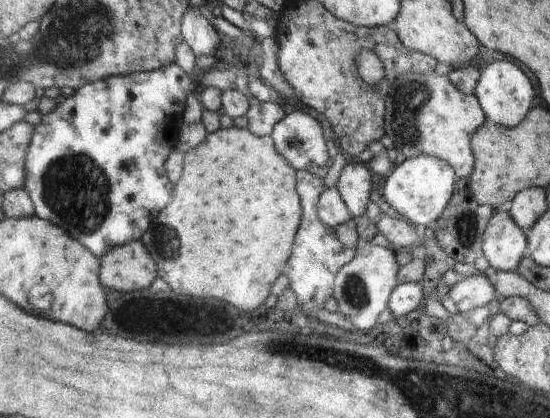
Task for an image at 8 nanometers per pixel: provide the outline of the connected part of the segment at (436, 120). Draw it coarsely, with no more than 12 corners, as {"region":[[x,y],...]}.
{"region":[[403,73],[385,97],[385,134],[407,158],[475,162],[478,98],[449,76]]}

